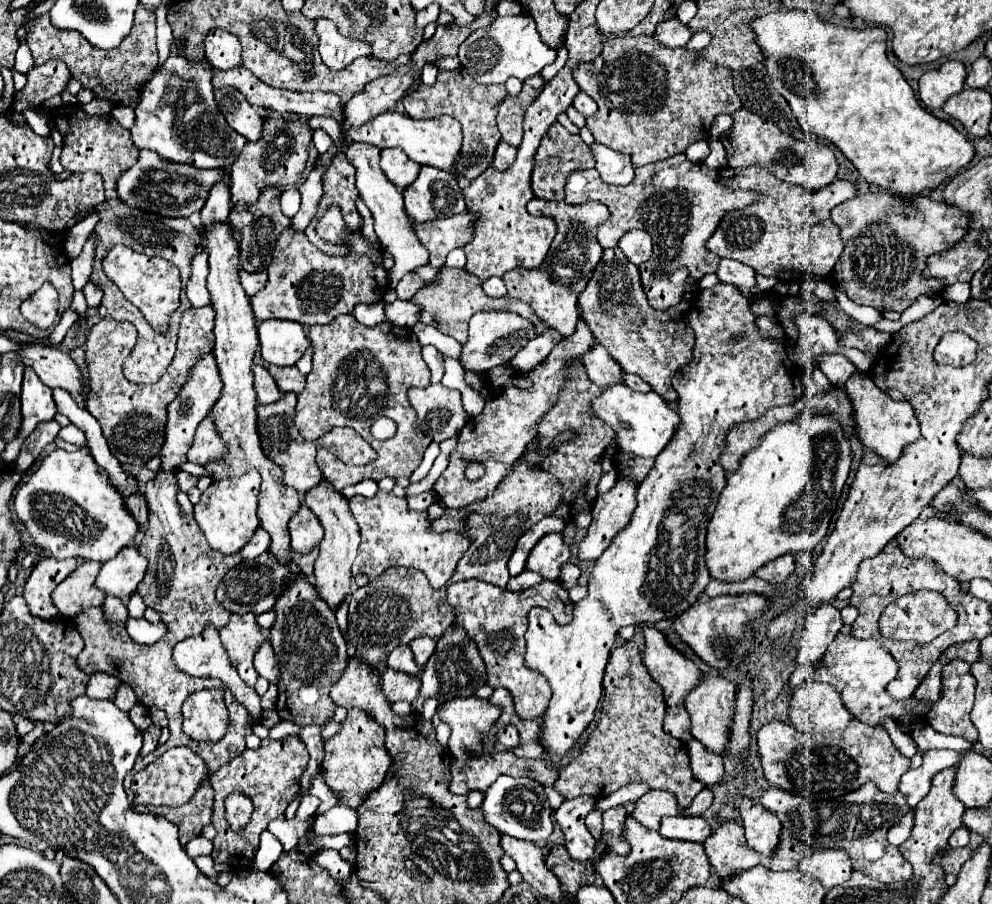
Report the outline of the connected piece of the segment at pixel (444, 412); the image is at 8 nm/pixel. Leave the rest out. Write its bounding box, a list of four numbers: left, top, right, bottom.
[408,384,468,442]

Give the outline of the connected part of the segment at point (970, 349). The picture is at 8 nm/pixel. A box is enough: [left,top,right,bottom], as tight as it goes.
[934,332,976,366]

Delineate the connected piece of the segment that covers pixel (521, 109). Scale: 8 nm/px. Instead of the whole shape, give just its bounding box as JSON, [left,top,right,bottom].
[498,74,546,148]

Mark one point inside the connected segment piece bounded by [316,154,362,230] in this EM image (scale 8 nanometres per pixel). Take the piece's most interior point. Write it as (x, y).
(338, 184)

